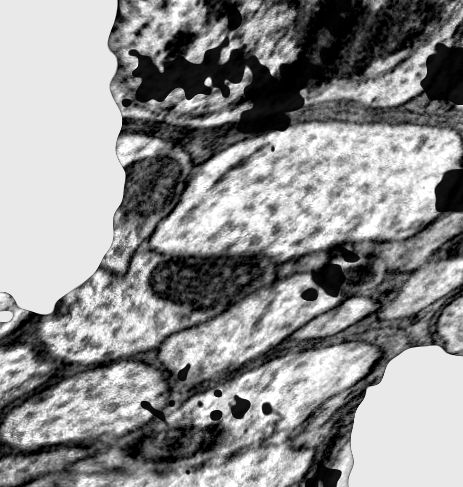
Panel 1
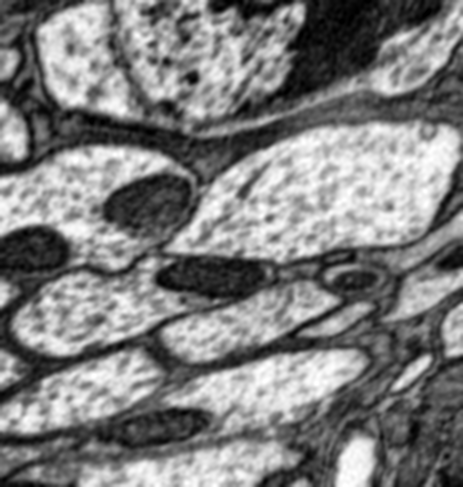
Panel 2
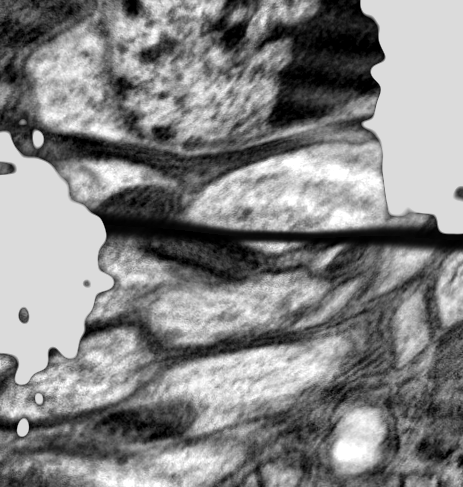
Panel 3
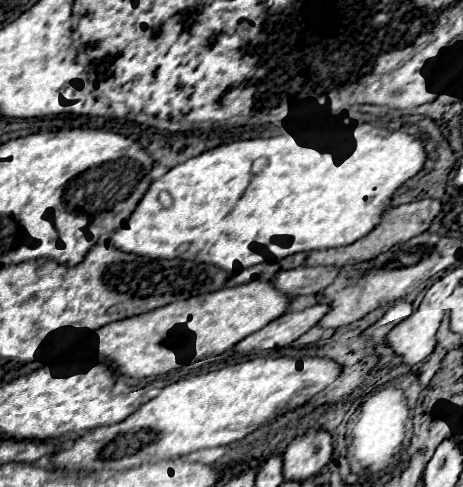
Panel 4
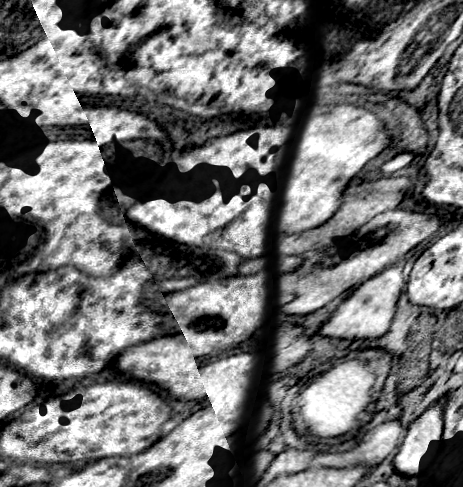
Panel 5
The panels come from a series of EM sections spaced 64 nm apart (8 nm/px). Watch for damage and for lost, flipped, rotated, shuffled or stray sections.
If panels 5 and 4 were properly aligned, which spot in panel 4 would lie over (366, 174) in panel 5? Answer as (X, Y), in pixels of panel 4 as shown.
(389, 197)

